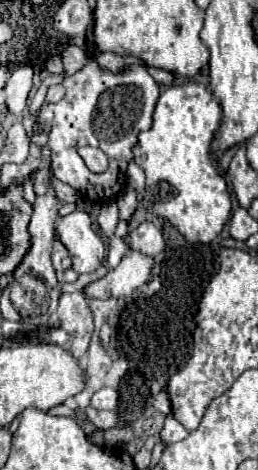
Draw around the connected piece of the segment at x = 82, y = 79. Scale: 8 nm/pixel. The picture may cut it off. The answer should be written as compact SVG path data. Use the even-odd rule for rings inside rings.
M89 61L81 71L67 77L67 93L56 103L44 102L38 110L38 124L49 131L51 169L53 175L77 189L91 201L113 201L125 187L125 169L133 159L131 149L137 143L137 135L151 127L151 115L159 99L159 85L143 65L125 65L123 71L109 71L97 61ZM125 87L125 99L123 99ZM91 145L103 149L109 159L109 169L95 175L87 169L77 155L77 147Z

